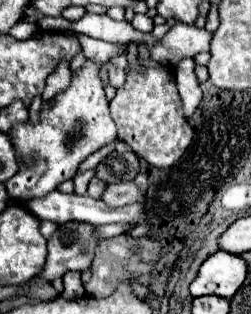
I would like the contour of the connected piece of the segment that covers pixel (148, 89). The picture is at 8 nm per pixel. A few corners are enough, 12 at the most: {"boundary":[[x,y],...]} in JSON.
{"boundary":[[174,70],[128,74],[110,102],[118,140],[156,168],[192,142]]}

